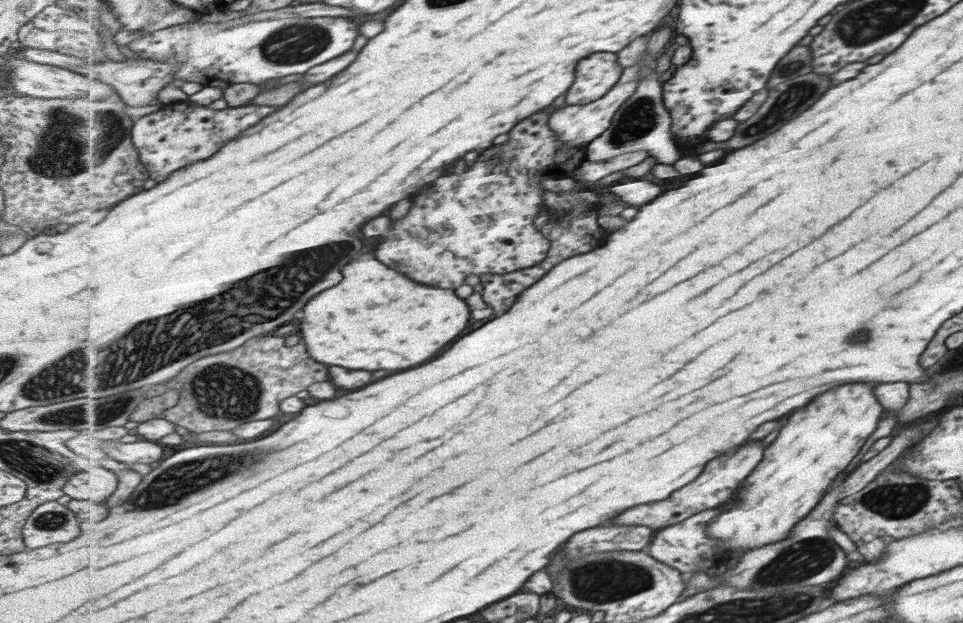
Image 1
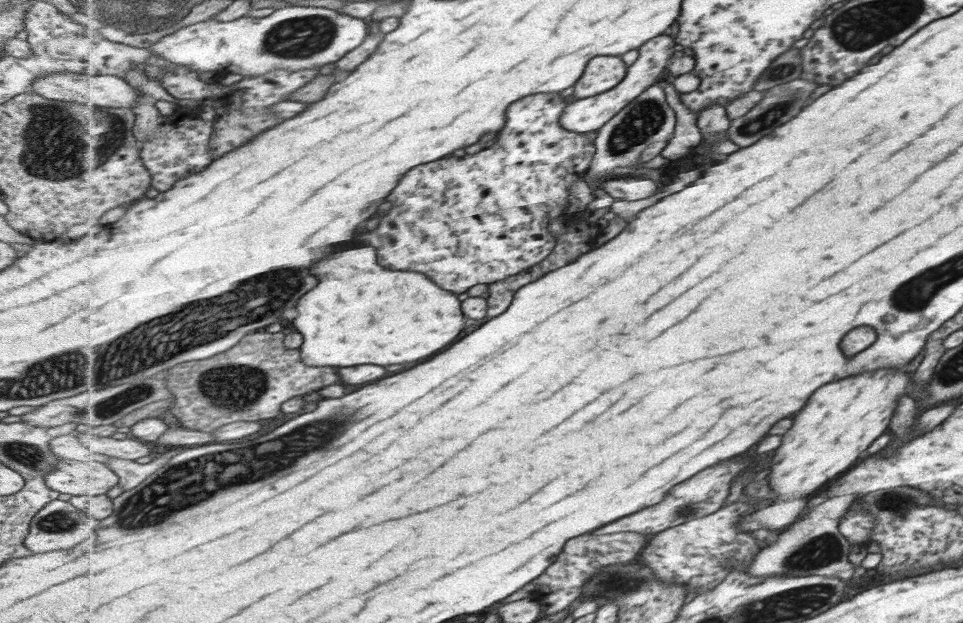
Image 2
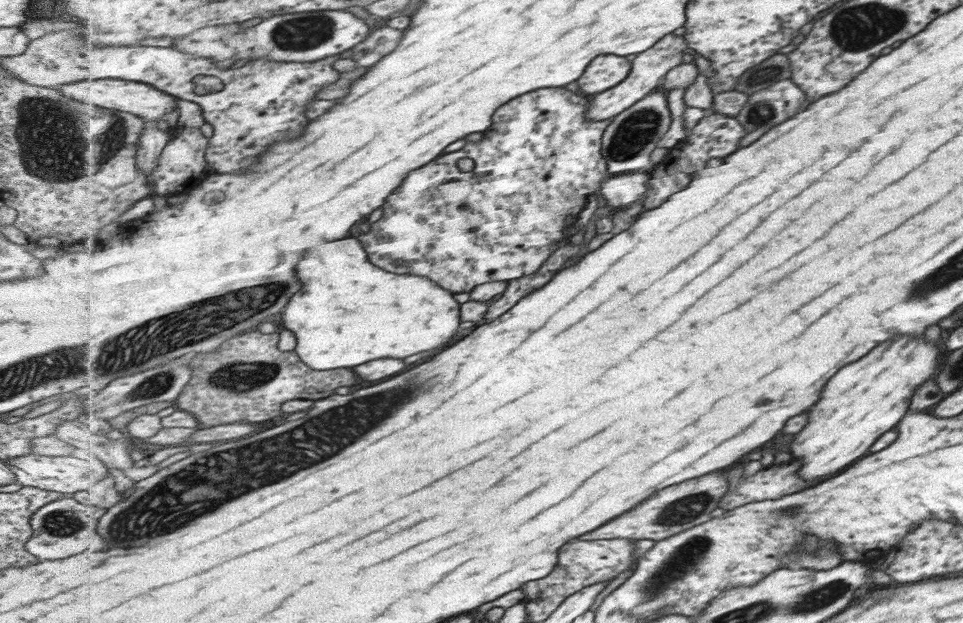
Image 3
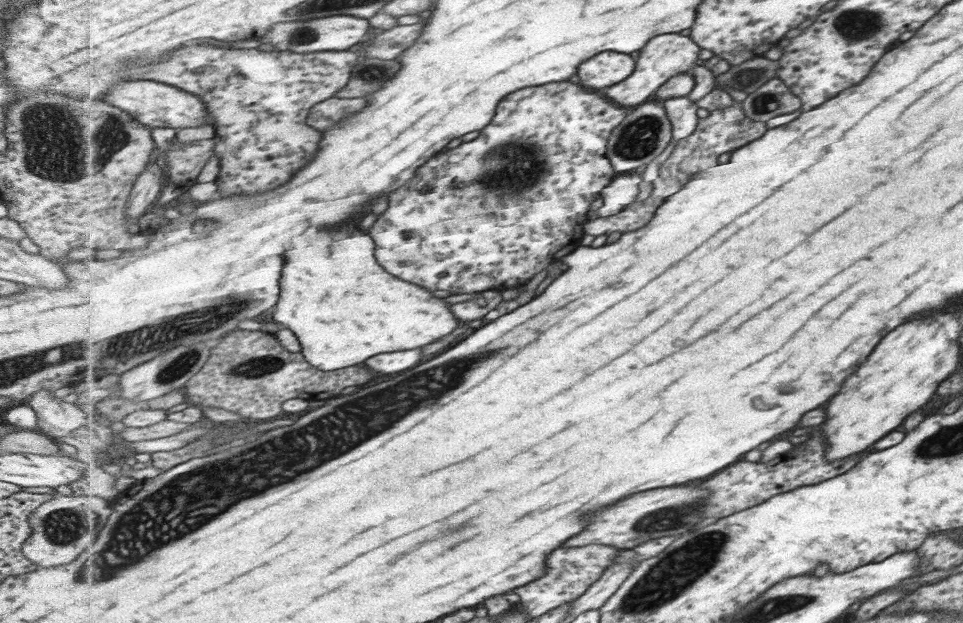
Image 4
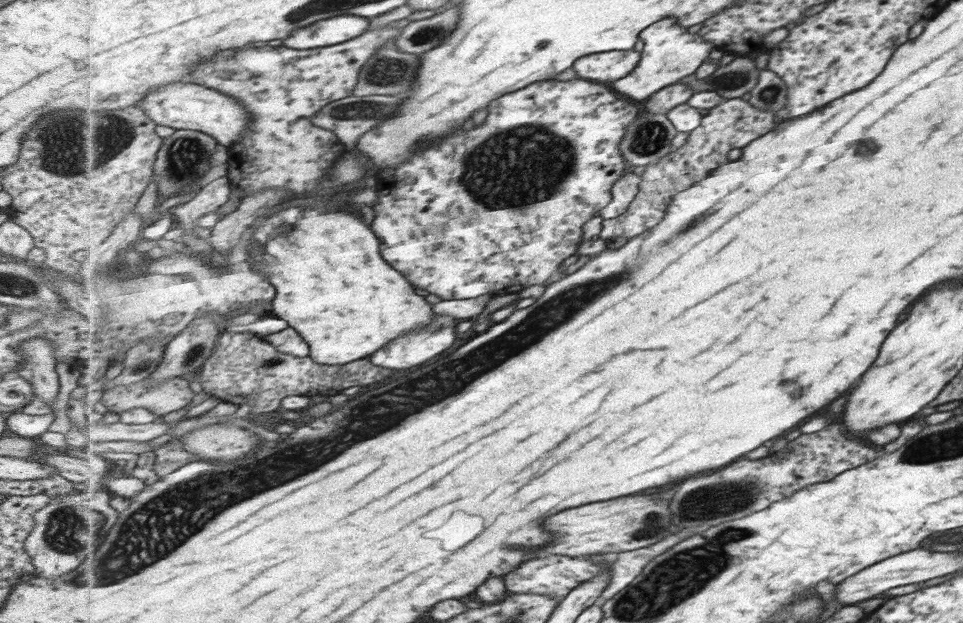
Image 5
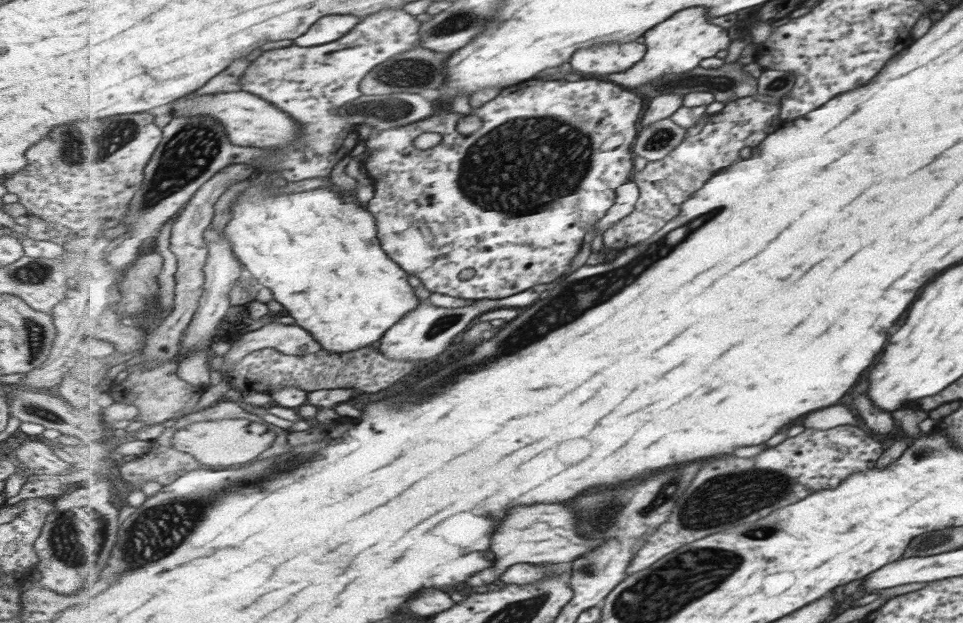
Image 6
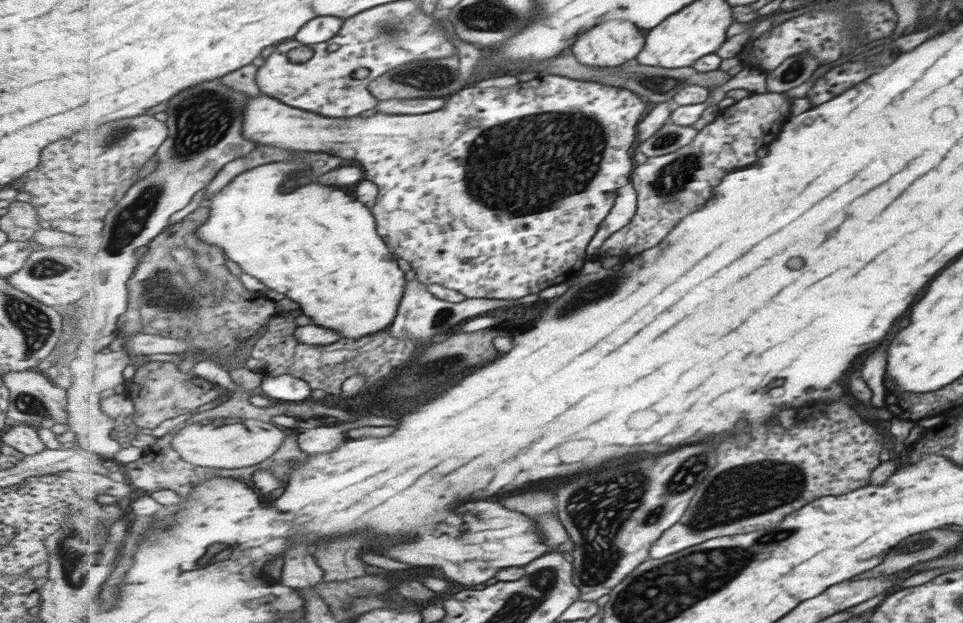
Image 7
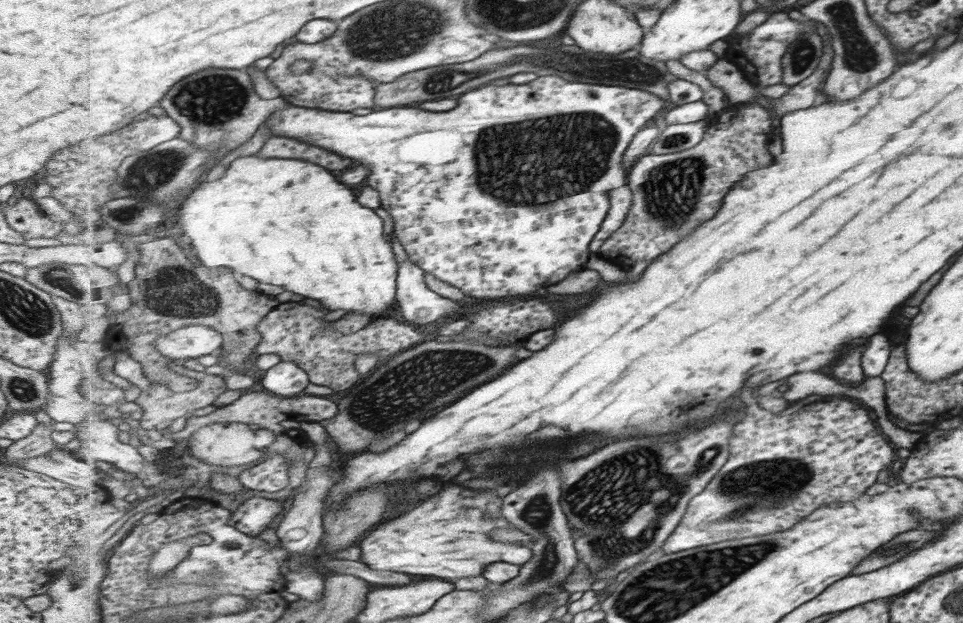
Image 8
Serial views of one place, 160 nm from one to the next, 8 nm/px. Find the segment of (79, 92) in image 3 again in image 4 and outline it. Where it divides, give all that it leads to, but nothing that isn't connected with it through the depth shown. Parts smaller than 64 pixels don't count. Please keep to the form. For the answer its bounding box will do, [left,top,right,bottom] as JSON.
[103,80,213,131]

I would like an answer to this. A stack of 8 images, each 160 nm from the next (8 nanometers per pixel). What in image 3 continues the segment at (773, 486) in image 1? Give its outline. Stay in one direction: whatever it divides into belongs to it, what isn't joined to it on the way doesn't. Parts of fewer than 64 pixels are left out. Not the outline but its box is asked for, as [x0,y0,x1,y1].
[789,336,939,480]

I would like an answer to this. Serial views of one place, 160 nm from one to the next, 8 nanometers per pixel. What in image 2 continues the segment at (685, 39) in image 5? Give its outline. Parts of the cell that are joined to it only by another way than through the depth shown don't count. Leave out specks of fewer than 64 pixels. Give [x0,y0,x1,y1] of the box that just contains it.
[562,36,677,133]

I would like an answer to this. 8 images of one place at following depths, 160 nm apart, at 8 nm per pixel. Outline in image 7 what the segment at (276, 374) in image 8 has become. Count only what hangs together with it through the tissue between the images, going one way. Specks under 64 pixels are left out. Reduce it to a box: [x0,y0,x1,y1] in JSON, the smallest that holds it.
[261,374,313,403]

